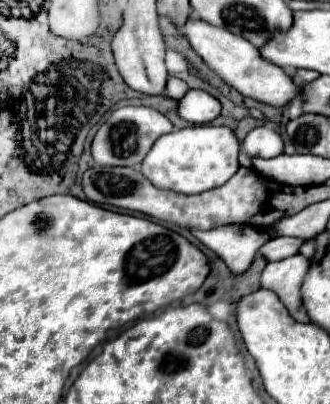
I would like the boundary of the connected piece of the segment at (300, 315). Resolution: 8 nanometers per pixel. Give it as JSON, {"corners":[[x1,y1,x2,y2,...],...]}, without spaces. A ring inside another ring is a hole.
{"corners":[[301,254,289,256,279,262,267,262,261,274,261,288,273,290,287,306,289,314,299,322,309,322,301,302,301,284,309,270,309,260]]}

